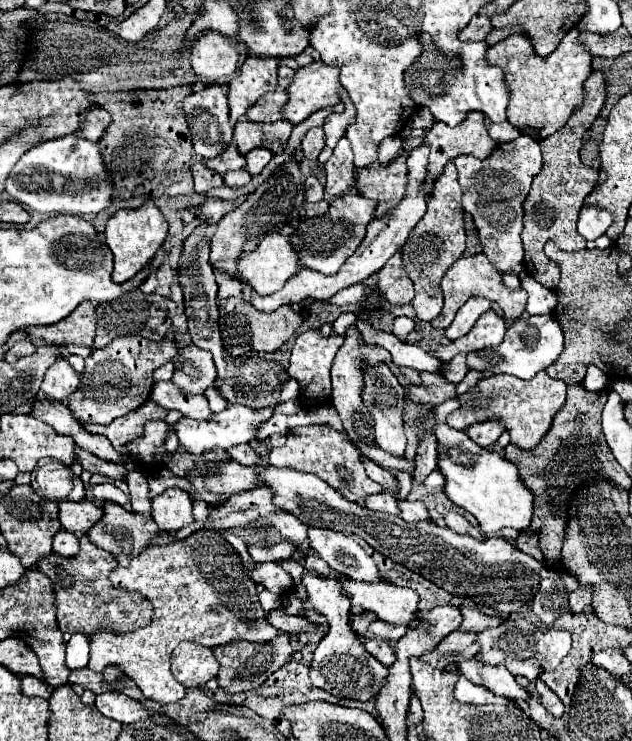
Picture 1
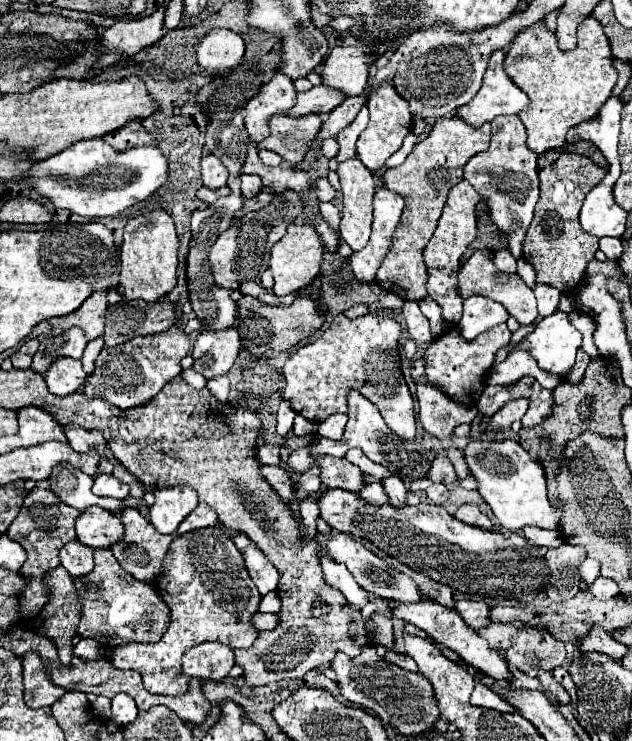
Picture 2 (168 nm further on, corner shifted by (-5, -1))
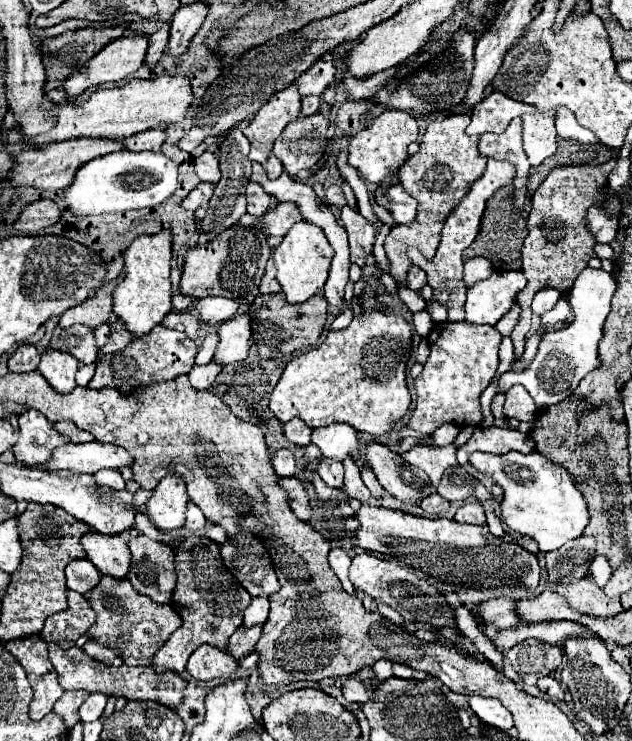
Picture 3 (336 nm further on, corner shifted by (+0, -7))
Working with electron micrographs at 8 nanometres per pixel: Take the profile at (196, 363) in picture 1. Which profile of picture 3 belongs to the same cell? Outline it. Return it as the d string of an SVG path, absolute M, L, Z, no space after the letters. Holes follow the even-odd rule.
M241 314L219 326L221 342L213 358L215 362L233 364L247 360L251 348L251 322L253 318L249 314Z

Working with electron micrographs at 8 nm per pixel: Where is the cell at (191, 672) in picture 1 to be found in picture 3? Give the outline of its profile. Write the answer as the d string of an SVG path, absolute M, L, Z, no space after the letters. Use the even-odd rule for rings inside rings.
M209 644L199 646L187 662L187 672L199 682L207 682L213 678L227 678L233 674L235 668L237 668L235 658Z

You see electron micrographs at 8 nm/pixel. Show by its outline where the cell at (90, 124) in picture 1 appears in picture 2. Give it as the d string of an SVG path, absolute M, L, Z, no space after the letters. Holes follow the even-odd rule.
M130 120L126 122L126 126L108 132L106 136L102 136L102 140L108 142L118 152L140 148L140 146L156 146L156 140L140 126L138 120Z

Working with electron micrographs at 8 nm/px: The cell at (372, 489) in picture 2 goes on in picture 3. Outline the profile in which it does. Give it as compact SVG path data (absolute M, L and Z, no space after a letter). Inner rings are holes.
M345 456L343 466L345 466L345 486L343 486L345 492L355 500L365 502L369 498L369 490L365 488L363 480L361 480L361 474L359 474L359 468L357 468L353 456Z

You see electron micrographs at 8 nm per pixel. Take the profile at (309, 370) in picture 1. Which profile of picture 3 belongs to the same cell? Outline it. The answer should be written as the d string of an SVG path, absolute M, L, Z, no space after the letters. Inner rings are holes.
M365 288L361 296L367 300L365 316L353 318L345 330L329 332L321 346L295 356L287 364L269 396L269 408L281 422L301 418L311 428L341 422L383 436L407 414L411 394L405 382L405 366L415 328L403 316L383 314L375 288Z

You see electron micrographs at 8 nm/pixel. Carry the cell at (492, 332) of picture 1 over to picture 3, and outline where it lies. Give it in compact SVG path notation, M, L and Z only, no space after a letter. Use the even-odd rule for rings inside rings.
M441 322L429 334L431 354L423 372L415 378L417 402L407 428L427 436L443 424L479 426L483 422L479 396L493 380L499 366L501 334L495 326L479 326L469 322Z

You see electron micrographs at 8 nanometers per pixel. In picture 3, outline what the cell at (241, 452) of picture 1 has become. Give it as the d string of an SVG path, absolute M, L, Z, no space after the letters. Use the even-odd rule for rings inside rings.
M283 448L273 454L273 468L279 476L295 476L295 456L291 450Z

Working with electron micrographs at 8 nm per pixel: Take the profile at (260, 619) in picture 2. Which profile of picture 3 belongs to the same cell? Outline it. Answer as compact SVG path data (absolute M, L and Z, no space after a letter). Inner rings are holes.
M243 626L231 636L229 640L229 646L227 646L227 654L233 656L235 660L241 660L245 656L249 656L255 648L255 644L259 642L259 636L261 636L261 626L253 626L249 630L243 630Z

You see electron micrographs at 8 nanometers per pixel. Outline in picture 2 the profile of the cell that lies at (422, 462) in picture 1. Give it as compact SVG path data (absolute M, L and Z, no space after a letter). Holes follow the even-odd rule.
M432 482L432 484L426 488L426 496L428 496L430 502L434 502L434 504L446 504L446 500L448 500L448 488L446 488L444 484Z

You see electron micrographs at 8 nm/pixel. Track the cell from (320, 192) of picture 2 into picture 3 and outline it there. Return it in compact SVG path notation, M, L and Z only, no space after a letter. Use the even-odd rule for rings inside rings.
M329 186L329 188L327 188L327 200L329 200L331 206L339 206L339 208L347 204L341 186Z

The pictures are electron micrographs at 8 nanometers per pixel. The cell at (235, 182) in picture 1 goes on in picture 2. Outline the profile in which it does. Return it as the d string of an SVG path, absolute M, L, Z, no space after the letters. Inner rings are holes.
M248 174L240 176L240 190L242 190L244 198L256 196L260 192L260 188L262 188L262 180L258 176L248 176Z

